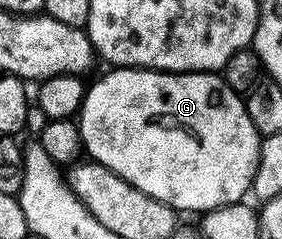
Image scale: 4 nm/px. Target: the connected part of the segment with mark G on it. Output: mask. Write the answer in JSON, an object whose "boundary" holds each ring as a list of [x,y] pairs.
{"boundary":[[[116,67],[108,69],[108,72],[89,86],[84,92],[84,103],[78,112],[78,126],[80,129],[80,142],[83,150],[88,151],[93,160],[101,163],[106,169],[110,169],[118,177],[122,177],[130,185],[142,189],[150,197],[158,201],[167,203],[169,207],[177,212],[196,211],[203,213],[212,211],[216,207],[221,207],[227,203],[238,203],[249,194],[252,179],[256,176],[256,166],[260,160],[260,140],[261,135],[256,132],[254,125],[250,121],[248,111],[244,108],[244,99],[230,85],[216,73],[169,73],[166,71],[153,71],[151,69],[141,69],[138,67]]]}

